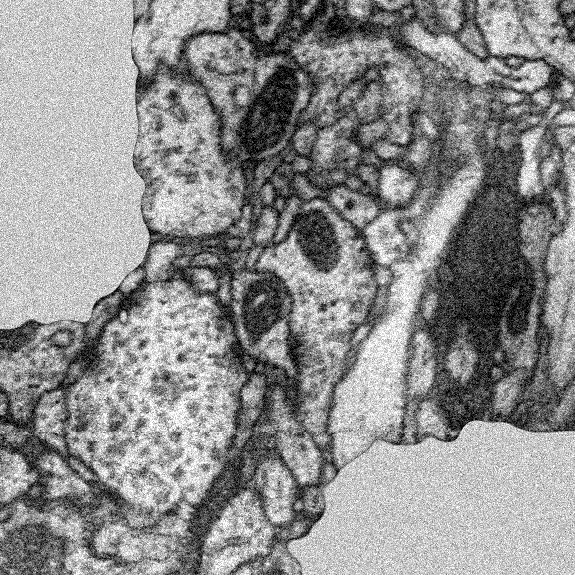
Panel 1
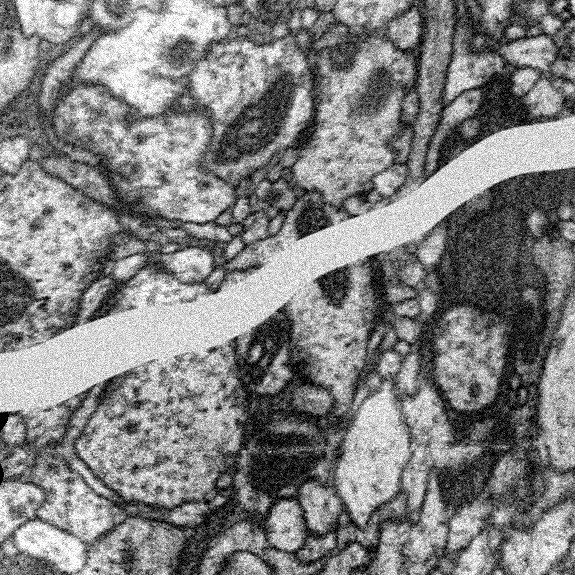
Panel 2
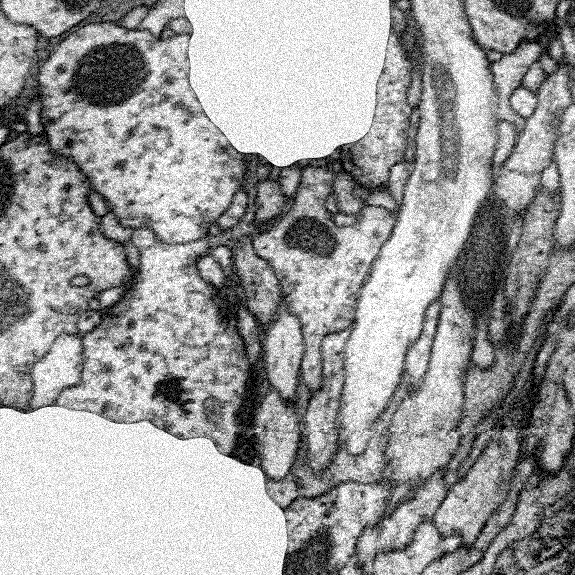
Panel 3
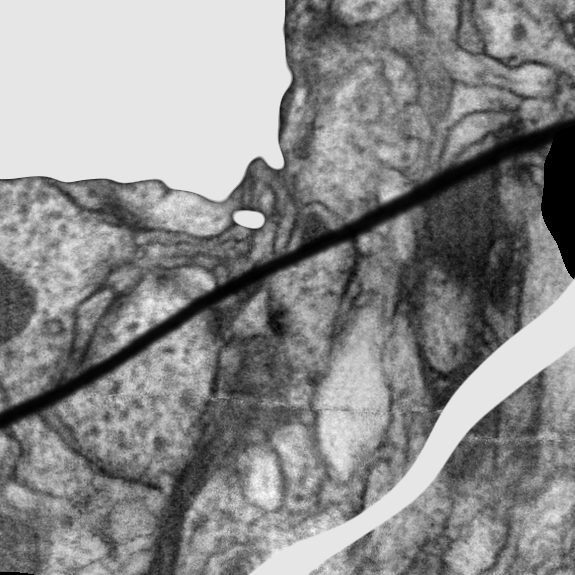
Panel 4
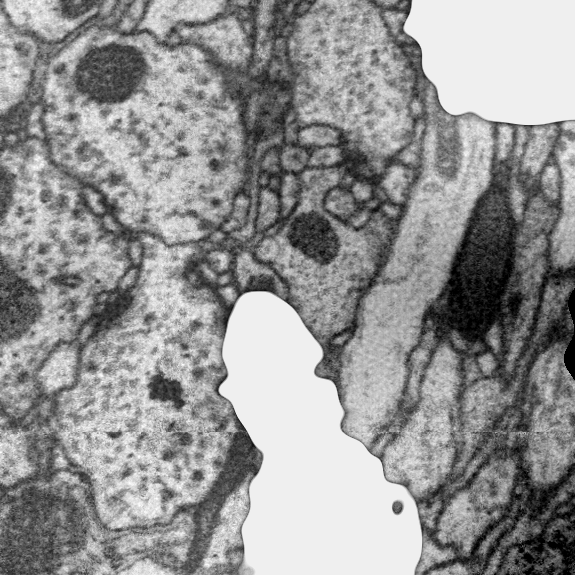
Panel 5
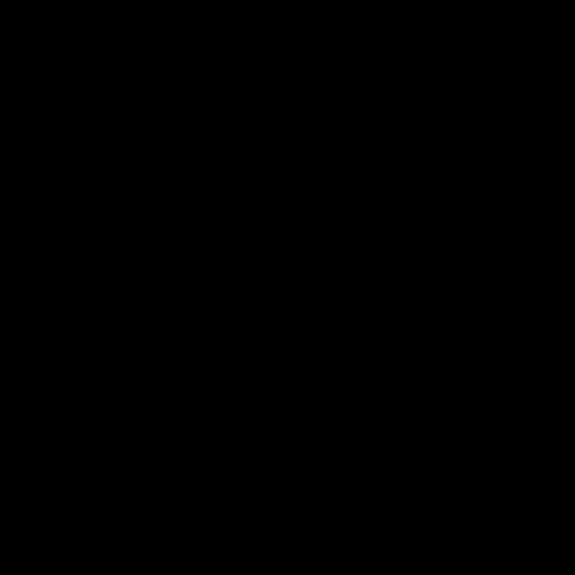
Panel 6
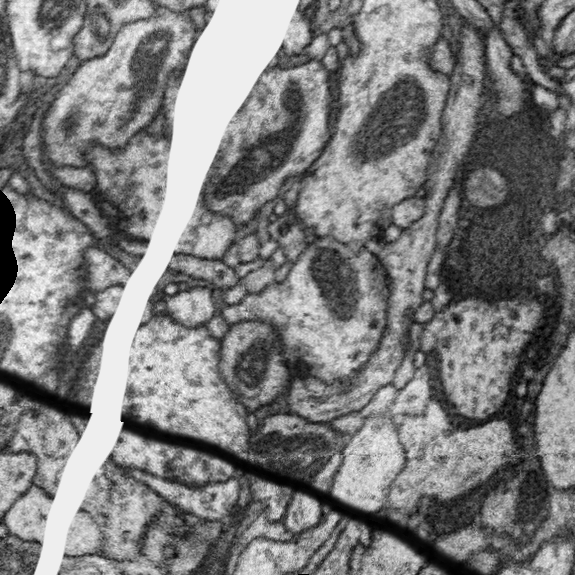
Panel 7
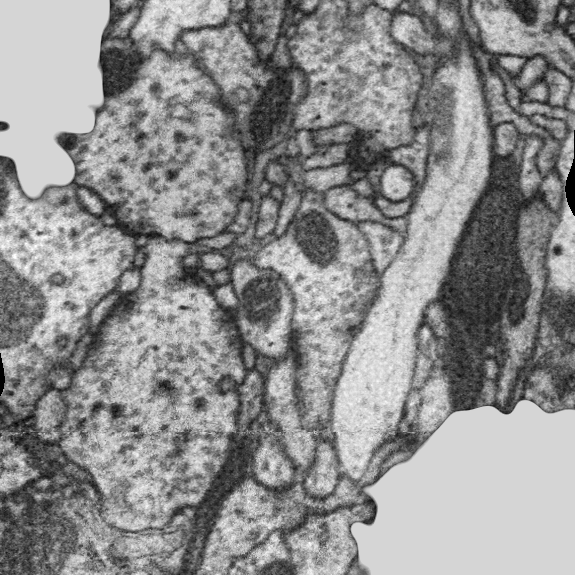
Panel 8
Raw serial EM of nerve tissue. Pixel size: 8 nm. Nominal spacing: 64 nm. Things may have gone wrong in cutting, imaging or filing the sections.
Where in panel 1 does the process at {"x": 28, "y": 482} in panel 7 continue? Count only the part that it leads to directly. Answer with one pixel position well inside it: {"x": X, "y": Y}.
{"x": 6, "y": 476}

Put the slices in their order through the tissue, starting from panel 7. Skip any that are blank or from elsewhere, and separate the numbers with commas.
7, 2, 4, 1, 8, 5, 3

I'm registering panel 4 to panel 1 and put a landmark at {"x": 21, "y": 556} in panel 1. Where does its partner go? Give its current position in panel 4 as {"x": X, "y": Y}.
{"x": 9, "y": 534}

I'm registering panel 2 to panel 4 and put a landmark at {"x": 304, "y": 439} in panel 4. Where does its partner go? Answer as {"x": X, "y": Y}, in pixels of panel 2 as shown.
{"x": 326, "y": 480}

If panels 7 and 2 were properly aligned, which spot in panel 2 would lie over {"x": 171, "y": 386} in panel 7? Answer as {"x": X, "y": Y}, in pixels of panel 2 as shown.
{"x": 179, "y": 383}

